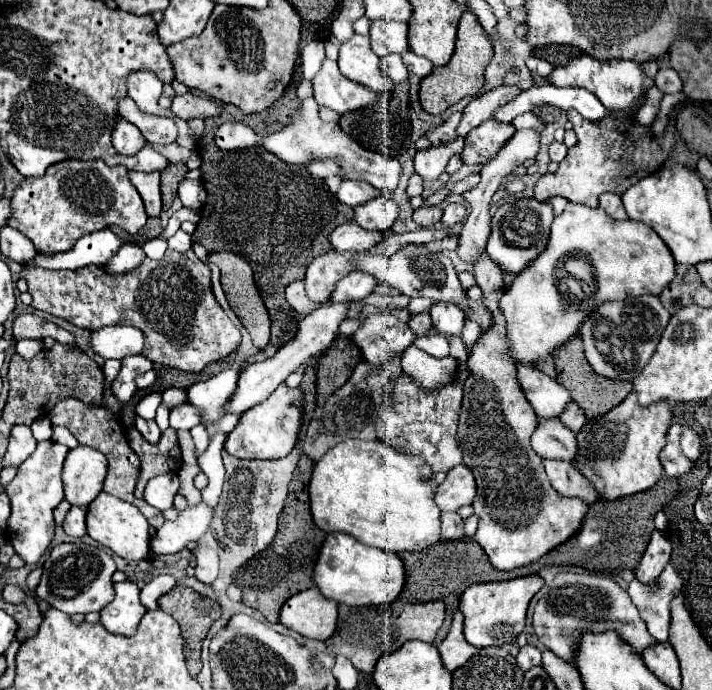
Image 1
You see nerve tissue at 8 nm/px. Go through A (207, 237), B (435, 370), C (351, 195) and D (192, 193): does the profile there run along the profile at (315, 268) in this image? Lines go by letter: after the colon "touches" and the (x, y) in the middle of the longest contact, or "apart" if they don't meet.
A: touches (312, 260)
B: apart
C: apart
D: apart

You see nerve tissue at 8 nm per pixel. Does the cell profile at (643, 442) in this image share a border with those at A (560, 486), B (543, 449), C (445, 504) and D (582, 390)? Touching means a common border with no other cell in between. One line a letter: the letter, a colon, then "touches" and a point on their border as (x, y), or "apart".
A: touches (589, 480)
B: touches (577, 448)
C: apart
D: touches (611, 408)

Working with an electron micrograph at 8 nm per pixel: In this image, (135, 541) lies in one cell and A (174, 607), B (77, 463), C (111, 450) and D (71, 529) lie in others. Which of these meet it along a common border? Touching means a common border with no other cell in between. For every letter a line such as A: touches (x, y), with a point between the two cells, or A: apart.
A: apart
B: touches (95, 498)
C: touches (129, 502)
D: touches (85, 520)

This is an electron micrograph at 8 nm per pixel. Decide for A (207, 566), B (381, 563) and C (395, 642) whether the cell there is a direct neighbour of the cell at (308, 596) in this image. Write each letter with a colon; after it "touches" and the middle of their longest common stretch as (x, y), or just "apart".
A: apart
B: touches (324, 595)
C: touches (336, 625)

